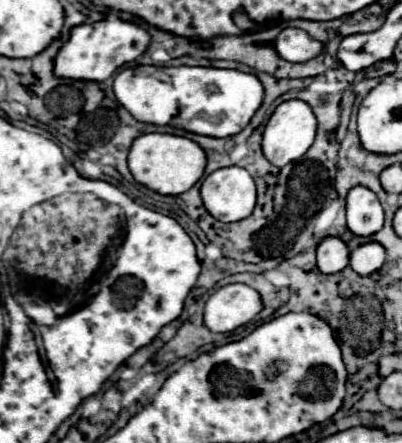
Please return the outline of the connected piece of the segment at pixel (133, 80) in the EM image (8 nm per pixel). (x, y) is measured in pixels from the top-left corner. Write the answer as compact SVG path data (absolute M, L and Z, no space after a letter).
M134 66L124 68L116 80L114 80L114 94L118 102L134 116L138 122L148 122L156 126L174 126L184 128L194 134L214 136L214 138L228 138L236 136L240 130L244 130L254 116L254 112L260 108L264 100L264 88L262 82L254 74L246 74L240 70L220 70L220 68L192 68L192 66Z

